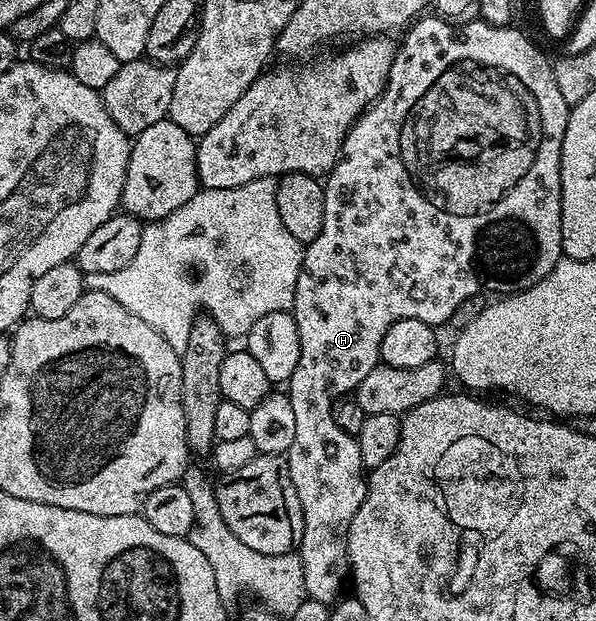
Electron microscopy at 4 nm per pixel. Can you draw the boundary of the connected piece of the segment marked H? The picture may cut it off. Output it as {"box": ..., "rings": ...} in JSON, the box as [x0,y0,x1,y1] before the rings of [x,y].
{"box":[284,16,570,604],"rings":[[[422,16],[417,19],[405,31],[406,39],[401,43],[397,43],[394,52],[394,63],[388,72],[388,80],[386,81],[386,88],[382,95],[375,100],[370,106],[366,107],[366,113],[360,115],[356,120],[356,124],[350,130],[348,136],[342,142],[342,153],[338,162],[330,169],[329,174],[324,178],[324,224],[320,228],[320,236],[316,236],[316,240],[312,240],[304,250],[302,255],[302,267],[300,268],[300,276],[296,280],[296,296],[294,297],[294,308],[292,315],[295,320],[296,330],[299,332],[300,356],[296,363],[295,371],[292,372],[288,381],[288,393],[292,400],[292,413],[296,416],[296,437],[292,440],[292,448],[286,451],[284,457],[290,475],[292,476],[292,484],[296,488],[296,496],[300,496],[300,508],[304,516],[304,532],[297,539],[296,552],[300,556],[300,560],[304,564],[304,588],[306,589],[306,596],[308,598],[315,598],[327,604],[334,604],[339,601],[340,595],[343,593],[342,585],[347,585],[348,575],[350,574],[350,553],[346,545],[348,544],[348,528],[352,524],[352,516],[356,516],[356,512],[360,512],[360,504],[366,495],[367,479],[364,477],[364,467],[360,460],[360,448],[358,447],[358,440],[355,435],[348,433],[344,428],[340,428],[340,424],[336,424],[334,419],[334,403],[337,399],[349,395],[351,392],[358,389],[360,380],[364,380],[364,376],[368,376],[368,372],[372,372],[372,368],[380,365],[378,357],[378,349],[384,340],[384,332],[388,332],[388,328],[392,324],[396,324],[396,320],[404,320],[405,318],[419,318],[424,320],[424,324],[433,326],[435,328],[441,327],[441,322],[446,322],[462,305],[465,304],[469,298],[474,298],[482,289],[499,290],[498,294],[502,296],[516,295],[517,292],[532,288],[534,284],[540,283],[544,280],[553,266],[560,261],[564,255],[562,253],[562,193],[560,192],[560,156],[562,155],[562,145],[564,144],[564,128],[568,128],[568,116],[570,115],[570,106],[564,100],[564,96],[560,96],[560,88],[556,88],[556,76],[554,75],[554,68],[551,59],[545,58],[542,55],[540,47],[534,43],[533,37],[526,37],[522,34],[521,29],[515,28],[513,25],[508,26],[494,26],[491,22],[477,21],[469,22],[466,26],[453,26],[444,21],[443,18],[437,16]]]}

